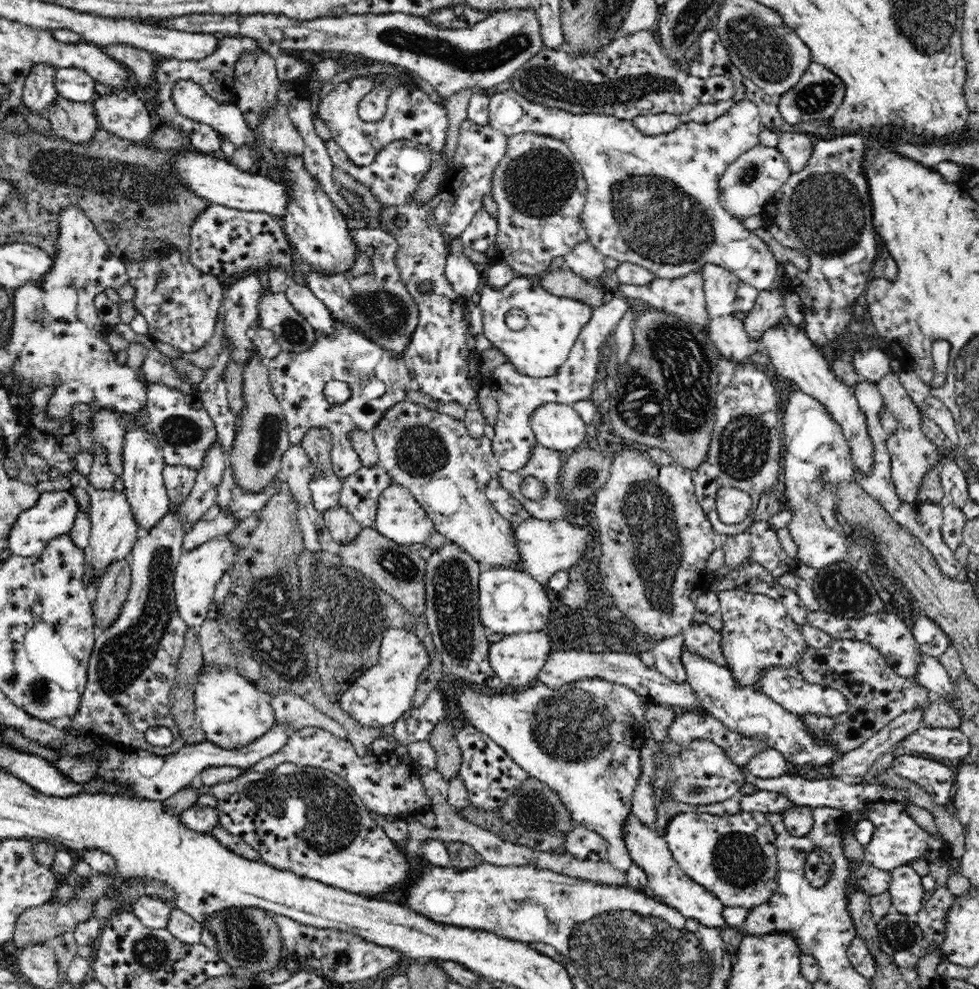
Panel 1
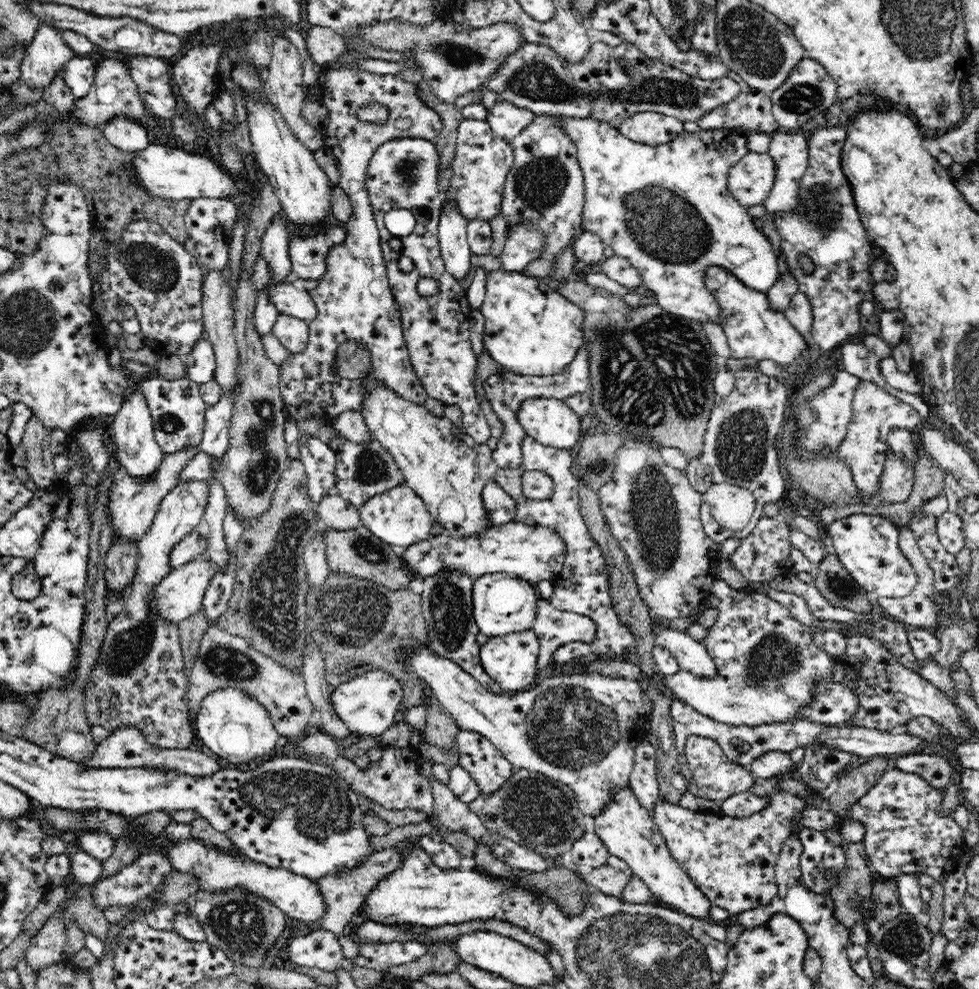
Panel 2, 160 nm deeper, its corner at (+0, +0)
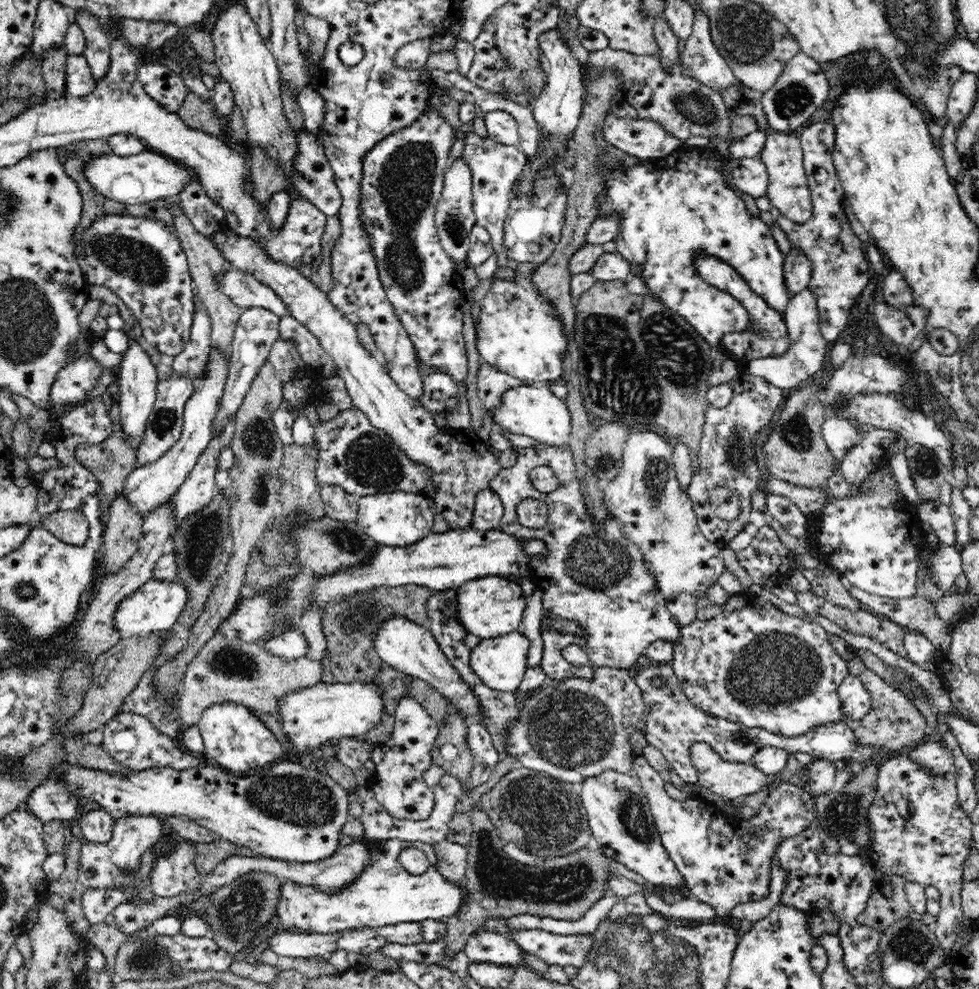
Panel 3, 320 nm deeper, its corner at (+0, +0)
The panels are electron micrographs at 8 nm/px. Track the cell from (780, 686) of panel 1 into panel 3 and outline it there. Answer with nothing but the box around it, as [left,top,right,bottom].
[836,673,872,724]

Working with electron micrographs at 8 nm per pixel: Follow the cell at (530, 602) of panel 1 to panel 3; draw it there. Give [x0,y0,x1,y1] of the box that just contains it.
[458,576,526,638]

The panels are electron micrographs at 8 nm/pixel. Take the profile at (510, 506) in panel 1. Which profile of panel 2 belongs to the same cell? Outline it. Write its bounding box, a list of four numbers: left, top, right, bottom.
[483,480,516,527]

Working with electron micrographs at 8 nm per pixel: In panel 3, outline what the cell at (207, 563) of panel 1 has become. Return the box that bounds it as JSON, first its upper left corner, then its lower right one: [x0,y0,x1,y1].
[115,579,188,637]

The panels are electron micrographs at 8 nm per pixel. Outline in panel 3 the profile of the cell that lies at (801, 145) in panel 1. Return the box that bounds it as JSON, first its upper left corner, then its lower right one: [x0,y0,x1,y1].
[760,131,812,223]

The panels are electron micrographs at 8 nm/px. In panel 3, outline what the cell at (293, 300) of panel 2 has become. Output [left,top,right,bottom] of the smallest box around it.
[220,267,290,320]

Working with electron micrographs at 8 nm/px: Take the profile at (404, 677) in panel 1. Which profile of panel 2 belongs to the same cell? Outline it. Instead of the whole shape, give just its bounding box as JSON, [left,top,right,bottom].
[330,670,403,738]

